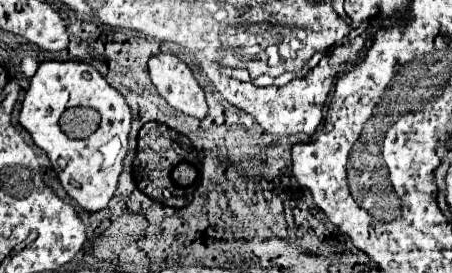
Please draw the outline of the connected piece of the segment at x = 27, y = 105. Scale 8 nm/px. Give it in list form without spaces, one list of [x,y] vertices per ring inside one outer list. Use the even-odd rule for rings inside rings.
[[[45,61],[31,79],[19,111],[19,123],[31,133],[35,145],[47,153],[53,171],[57,173],[67,195],[85,211],[95,213],[111,201],[121,161],[127,153],[127,133],[131,129],[131,111],[123,95],[115,91],[99,73],[87,63],[75,61]],[[91,107],[101,115],[99,129],[91,139],[75,141],[59,129],[59,117],[65,109]]]

